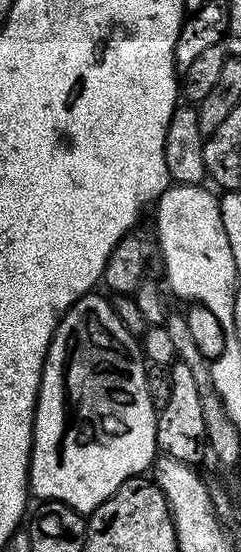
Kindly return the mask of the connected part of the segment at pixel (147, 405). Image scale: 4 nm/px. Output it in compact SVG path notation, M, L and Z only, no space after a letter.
M99 293L83 295L63 314L63 320L59 323L59 328L55 331L53 341L47 350L47 360L43 366L43 376L39 386L39 400L35 406L35 436L31 442L29 491L34 498L36 495L36 500L46 501L52 499L53 501L61 501L75 511L90 513L96 511L121 484L132 479L134 475L143 475L146 472L146 467L148 470L154 464L157 458L157 448L155 445L157 410L149 393L147 368L148 364L145 362L140 340L132 336L129 329L121 323L120 317L114 312L110 298L102 299Z

